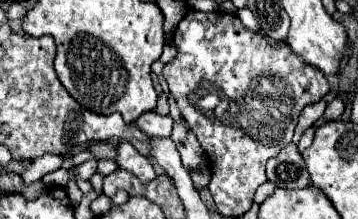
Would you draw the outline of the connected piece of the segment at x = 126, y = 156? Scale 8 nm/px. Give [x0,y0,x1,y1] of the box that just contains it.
[114,141,156,183]

